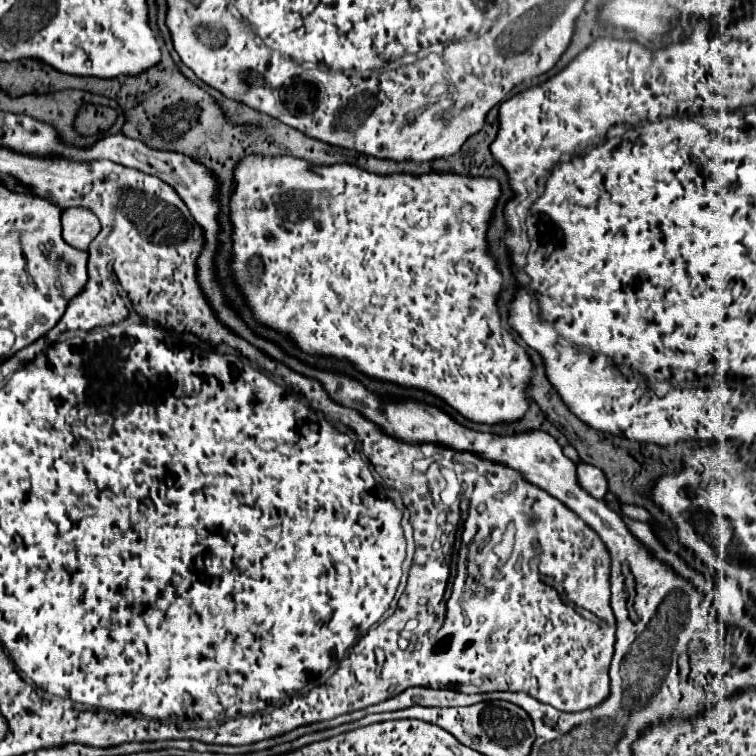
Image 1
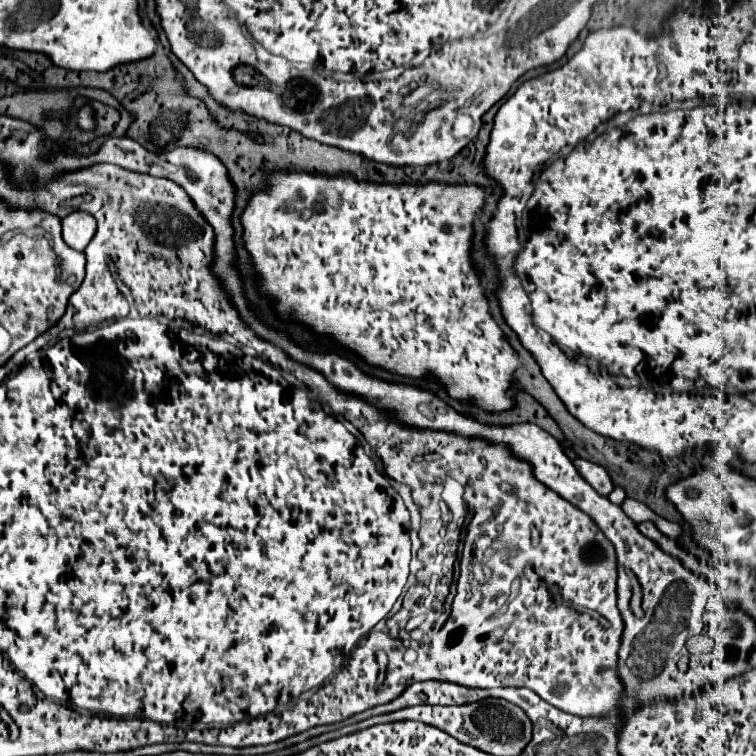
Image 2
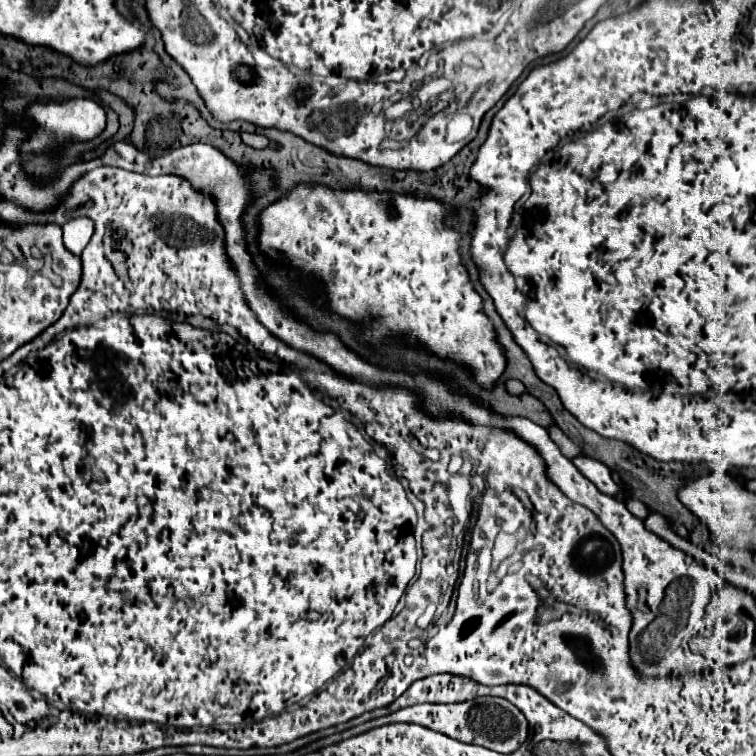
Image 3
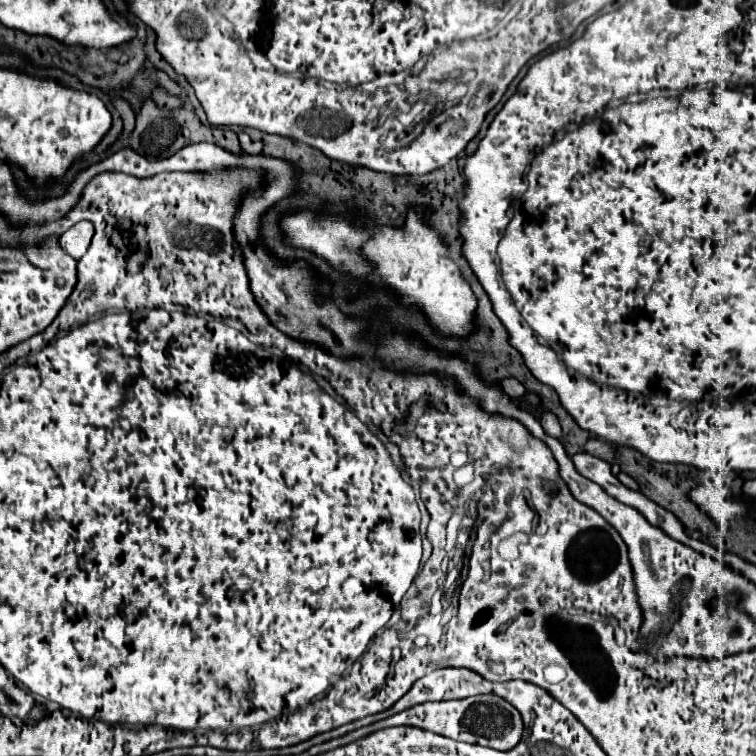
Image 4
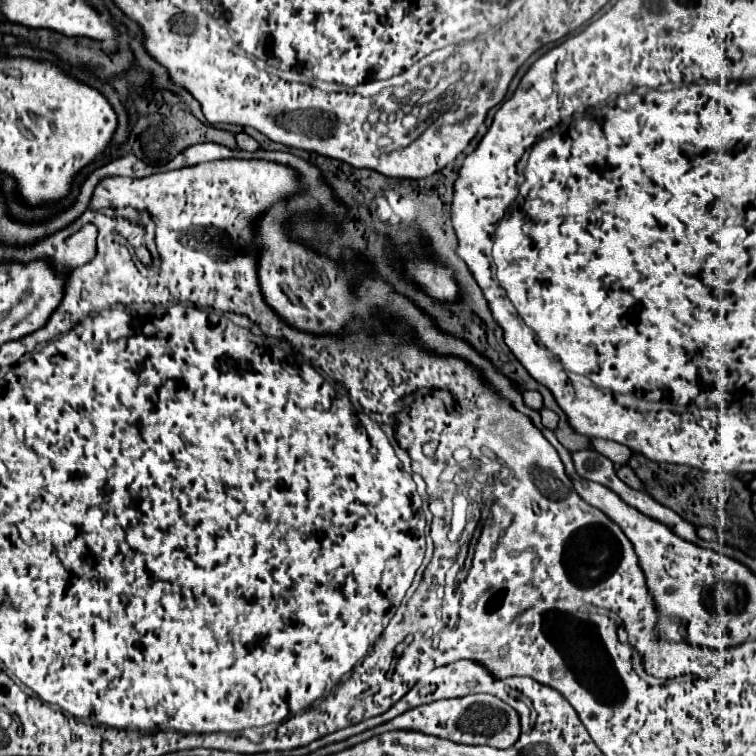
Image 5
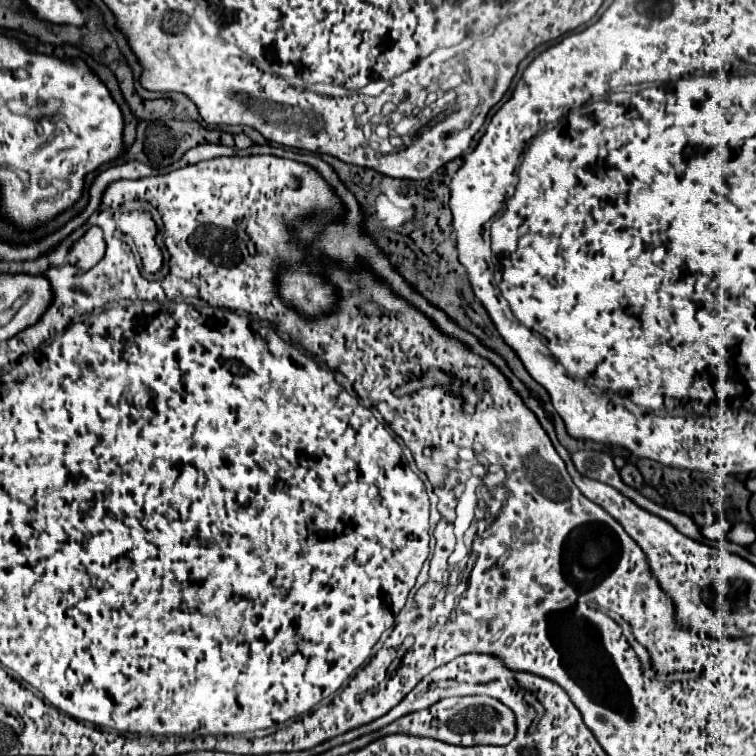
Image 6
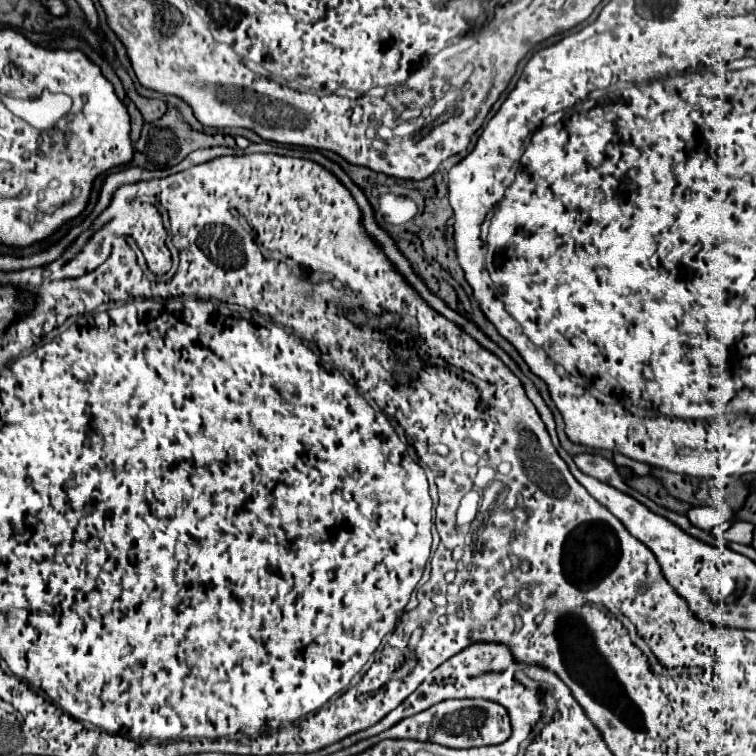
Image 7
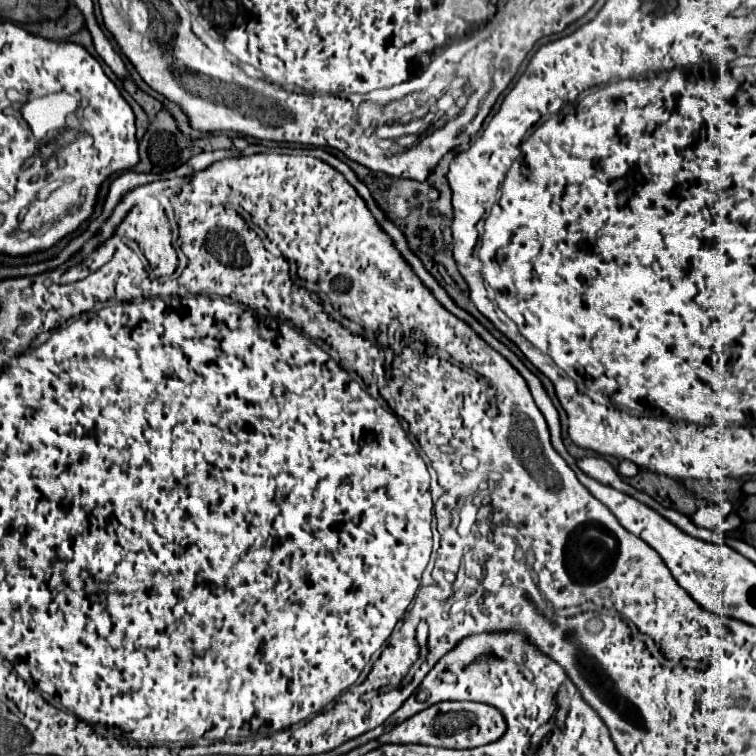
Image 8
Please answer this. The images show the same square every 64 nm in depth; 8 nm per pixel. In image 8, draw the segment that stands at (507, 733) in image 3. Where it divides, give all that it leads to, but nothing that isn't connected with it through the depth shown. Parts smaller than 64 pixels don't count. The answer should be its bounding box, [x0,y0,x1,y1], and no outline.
[380,702,506,748]

